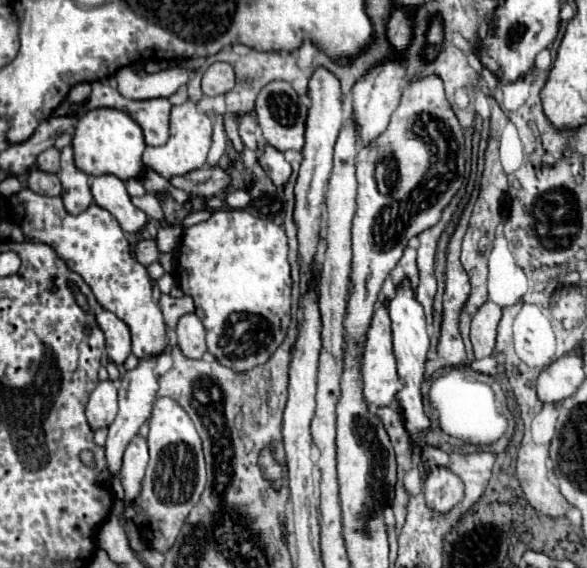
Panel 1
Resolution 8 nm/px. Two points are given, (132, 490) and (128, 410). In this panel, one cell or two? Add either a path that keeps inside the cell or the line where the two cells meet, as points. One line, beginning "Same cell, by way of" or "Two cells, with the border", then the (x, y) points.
Two cells, with the border (117, 475), (118, 472), (121, 470), (123, 455), (125, 454), (125, 451), (127, 450), (129, 443), (131, 443), (132, 438), (135, 438), (139, 434)

